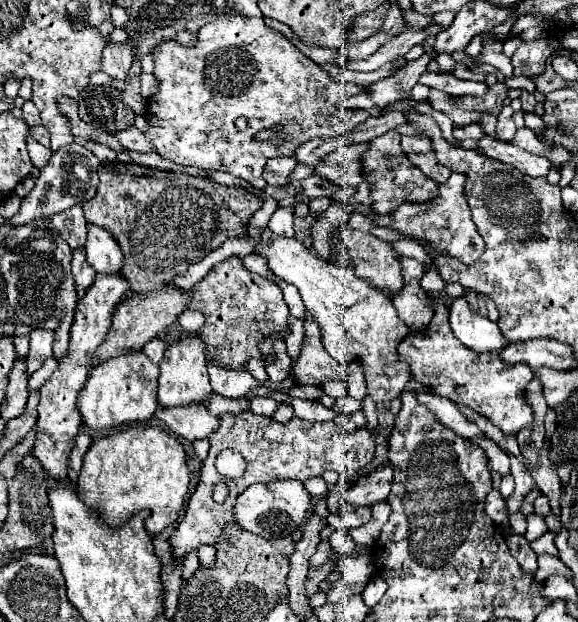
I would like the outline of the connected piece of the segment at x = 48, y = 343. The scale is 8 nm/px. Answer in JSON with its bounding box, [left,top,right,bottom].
[27,330,55,374]

